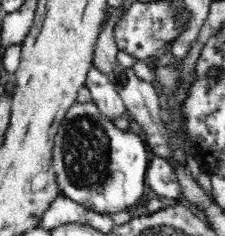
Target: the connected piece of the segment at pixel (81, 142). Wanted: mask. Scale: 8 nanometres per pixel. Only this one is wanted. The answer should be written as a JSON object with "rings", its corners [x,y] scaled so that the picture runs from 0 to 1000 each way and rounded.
{"rings":[[[418,428],[342,432],[298,470],[231,631],[267,835],[431,907],[556,898],[627,852],[667,669],[640,581],[502,525]]]}

